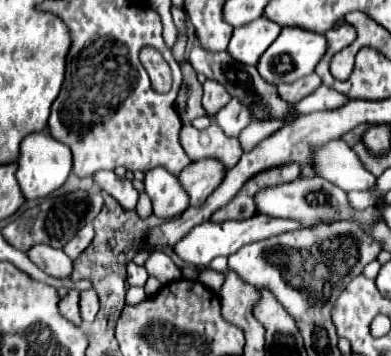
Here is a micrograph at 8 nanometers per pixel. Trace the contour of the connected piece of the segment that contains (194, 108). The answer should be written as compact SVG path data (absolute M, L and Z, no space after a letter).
M184 60L182 64L180 64L182 76L187 78L187 84L189 84L189 100L187 100L187 110L185 110L185 118L183 118L183 122L191 122L193 118L197 118L197 116L203 116L205 114L205 110L203 110L203 106L201 106L201 84L197 79L196 72L193 72L193 68L191 64Z

